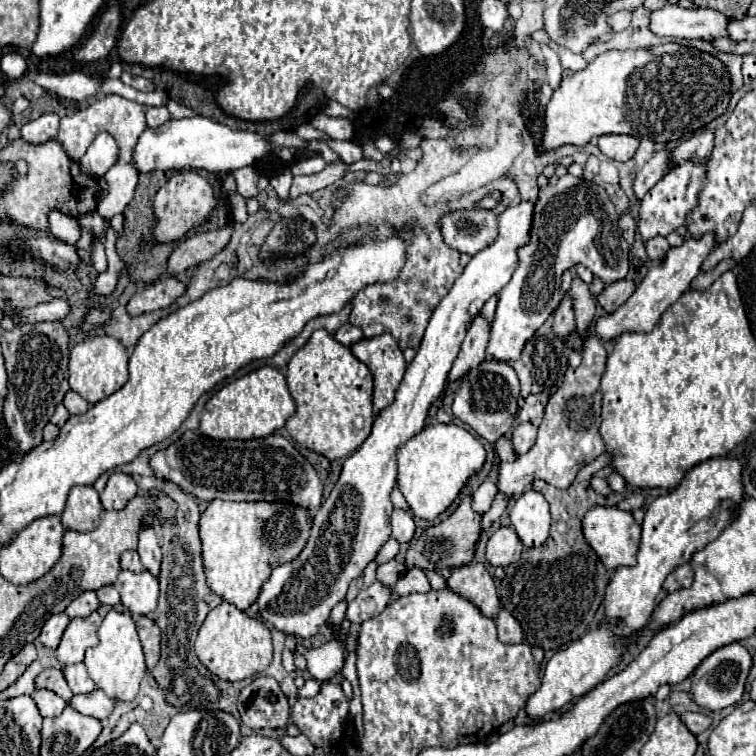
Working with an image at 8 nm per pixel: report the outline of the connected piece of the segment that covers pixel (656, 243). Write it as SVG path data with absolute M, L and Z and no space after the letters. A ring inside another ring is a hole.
M653 237L653 239L647 241L645 247L647 247L647 255L649 255L651 261L659 261L659 259L663 259L663 257L667 255L667 251L671 249L671 245L667 243L665 237Z

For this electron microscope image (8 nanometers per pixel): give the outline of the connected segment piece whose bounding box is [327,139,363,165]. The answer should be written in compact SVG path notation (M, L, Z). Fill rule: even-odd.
M327 141L327 145L339 155L339 159L343 163L353 163L353 159L363 159L363 153L361 153L361 147L353 141Z

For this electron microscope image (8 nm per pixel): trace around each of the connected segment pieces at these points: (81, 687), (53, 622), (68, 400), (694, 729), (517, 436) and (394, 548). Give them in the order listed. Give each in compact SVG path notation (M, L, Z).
M77 663L77 665L69 665L63 669L63 675L69 683L69 687L73 689L73 693L91 693L97 689L95 681L89 677L85 663Z
M63 611L63 613L57 613L57 615L51 615L47 621L45 621L45 625L43 625L43 629L41 629L41 635L39 635L39 641L45 645L45 647L51 647L51 649L55 649L57 645L59 645L59 641L61 641L61 635L63 635L63 631L65 631L65 627L69 625L69 615Z
M67 391L65 399L63 399L65 407L69 409L71 415L79 415L79 413L87 413L89 409L89 401L85 401L81 395L77 395L75 391Z
M683 713L681 717L683 717L683 723L687 725L687 729L693 735L699 735L705 729L711 727L711 717L709 715L703 715L703 713Z
M519 423L519 425L515 425L515 429L513 429L513 439L511 439L511 443L513 443L515 451L517 451L519 455L523 455L523 453L527 453L527 451L533 447L535 437L537 437L537 427L535 427L533 423Z
M389 539L387 545L383 545L383 549L379 551L377 561L379 561L379 563L387 563L387 561L391 561L397 553L399 553L399 543L397 543L395 539Z

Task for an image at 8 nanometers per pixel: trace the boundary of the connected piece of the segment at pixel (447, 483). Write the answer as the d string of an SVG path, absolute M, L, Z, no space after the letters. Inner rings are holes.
M431 423L397 449L397 487L415 517L433 521L459 495L465 481L483 467L483 445L461 425Z

